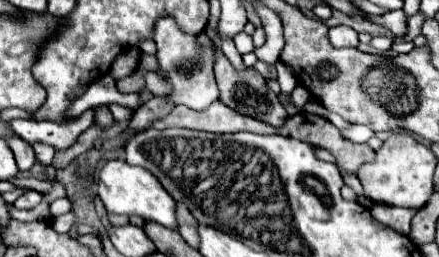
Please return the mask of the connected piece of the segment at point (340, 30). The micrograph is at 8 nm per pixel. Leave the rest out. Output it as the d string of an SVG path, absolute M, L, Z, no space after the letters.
M339 25L339 27L331 27L329 29L329 39L333 43L333 47L357 47L357 31L353 31L351 27Z

